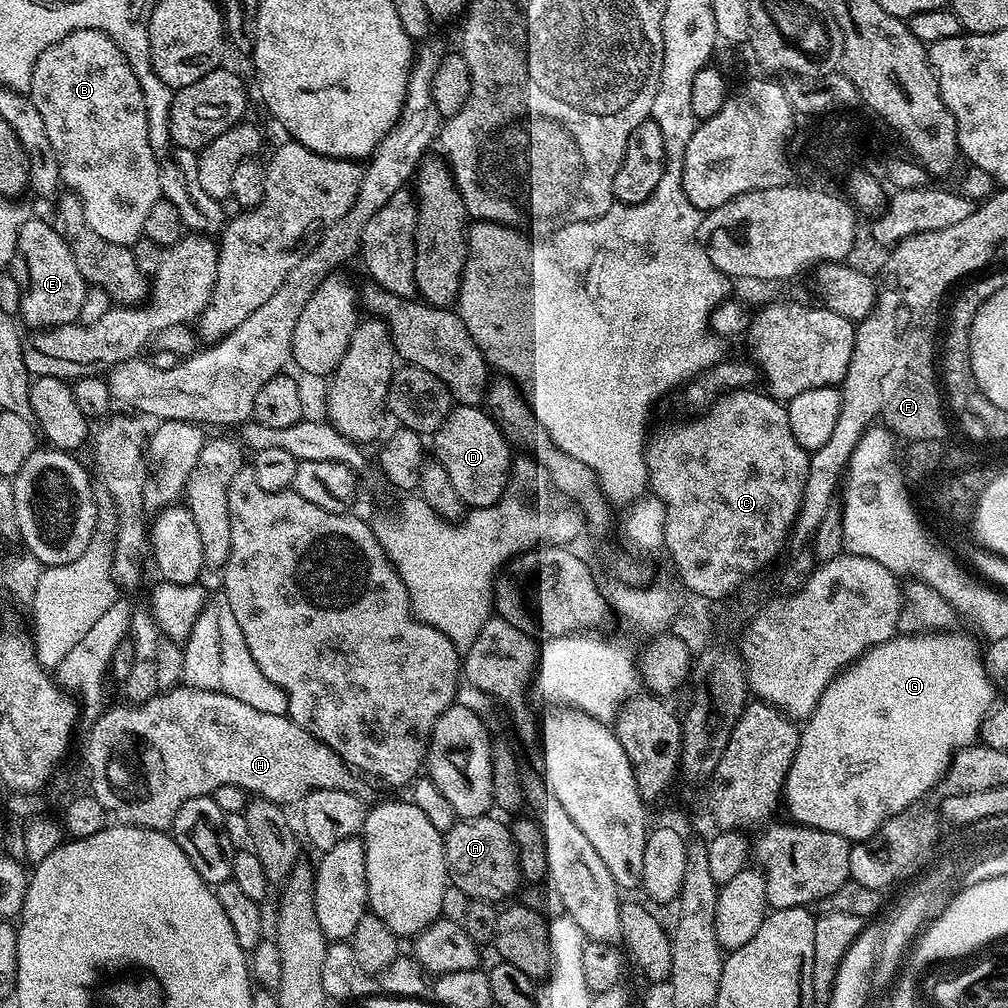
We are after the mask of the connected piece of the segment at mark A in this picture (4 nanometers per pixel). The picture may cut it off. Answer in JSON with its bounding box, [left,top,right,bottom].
[443,816,522,902]

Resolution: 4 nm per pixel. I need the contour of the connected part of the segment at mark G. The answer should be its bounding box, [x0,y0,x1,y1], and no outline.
[783,630,994,842]

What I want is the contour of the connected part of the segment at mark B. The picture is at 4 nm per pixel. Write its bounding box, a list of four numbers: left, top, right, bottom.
[30,30,162,246]

